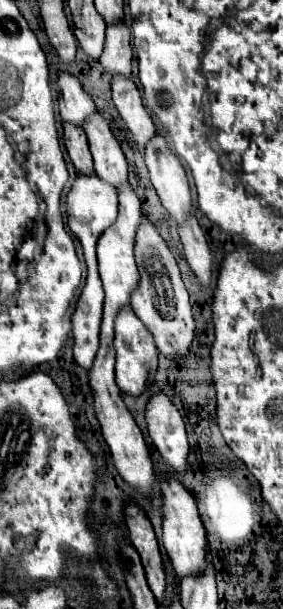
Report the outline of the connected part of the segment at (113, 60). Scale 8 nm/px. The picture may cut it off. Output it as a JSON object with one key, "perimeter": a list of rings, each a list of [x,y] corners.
{"perimeter":[[[124,23],[106,25],[106,43],[104,43],[104,53],[100,55],[100,63],[110,75],[130,77],[130,67],[132,67],[130,29]]]}

